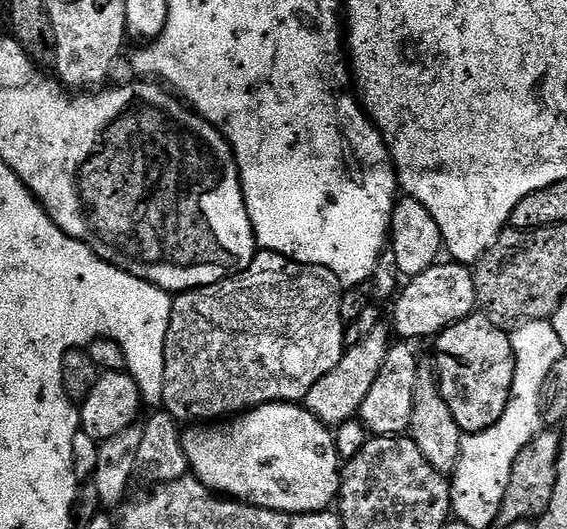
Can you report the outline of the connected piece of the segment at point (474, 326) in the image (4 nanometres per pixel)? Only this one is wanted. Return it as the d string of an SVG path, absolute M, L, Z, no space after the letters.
M474 313L442 331L436 336L435 343L437 343L437 355L435 354L437 384L441 386L443 401L447 401L459 429L462 433L471 435L491 428L503 417L515 378L515 353L510 332L504 327L495 326L488 315Z

